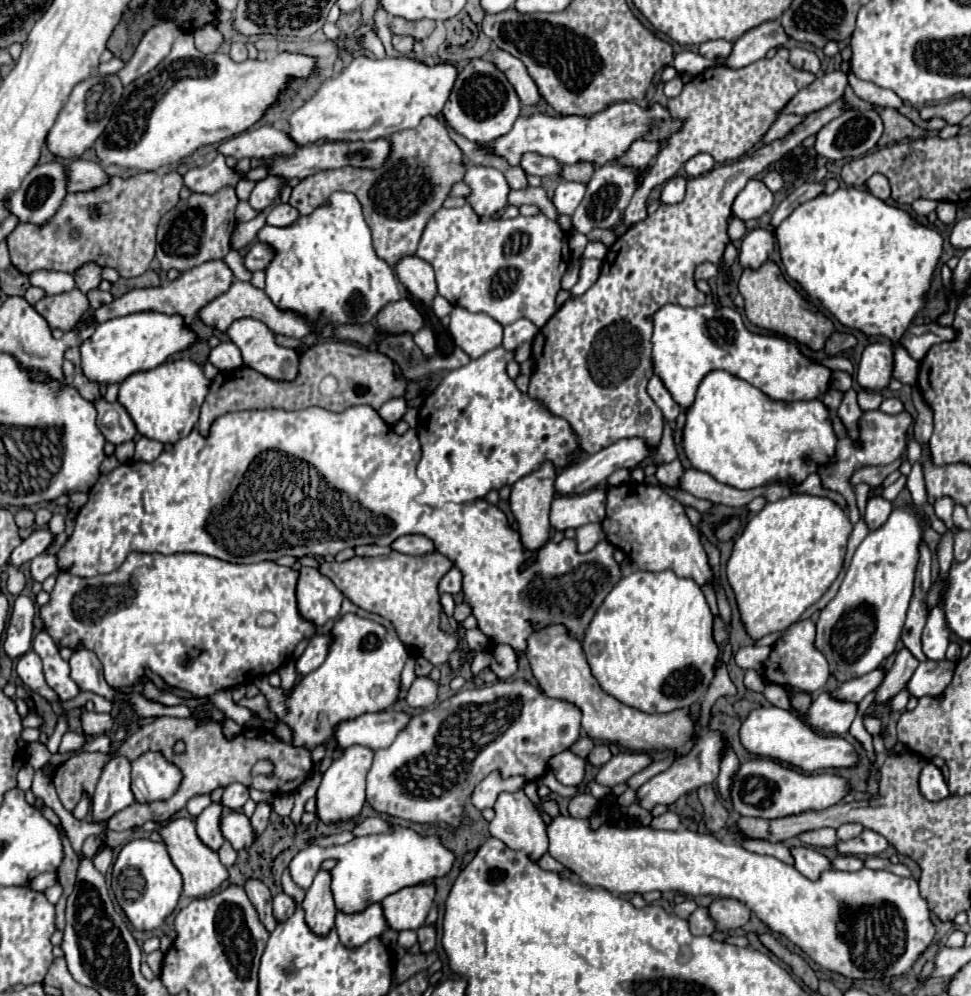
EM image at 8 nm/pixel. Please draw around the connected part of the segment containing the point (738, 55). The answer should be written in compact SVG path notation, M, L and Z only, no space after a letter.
M779 20L763 22L763 24L755 26L753 30L745 32L735 42L733 52L727 58L725 66L743 68L743 66L747 66L751 62L757 62L757 60L765 58L769 48L781 48L787 40L789 40L789 36L785 34L785 30L783 30Z

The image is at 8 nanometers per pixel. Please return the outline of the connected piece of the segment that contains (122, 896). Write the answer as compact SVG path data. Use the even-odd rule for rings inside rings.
M135 838L127 842L113 864L113 892L119 906L137 930L153 930L173 912L181 896L181 874L173 866L163 842L149 838Z

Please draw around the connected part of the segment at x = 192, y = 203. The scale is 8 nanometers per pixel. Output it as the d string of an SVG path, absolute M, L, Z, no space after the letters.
M223 186L215 194L193 192L187 200L181 200L171 212L161 218L157 230L157 260L163 272L175 268L179 272L191 270L207 260L223 258L231 250L231 234L237 226L235 208L237 196L231 186Z

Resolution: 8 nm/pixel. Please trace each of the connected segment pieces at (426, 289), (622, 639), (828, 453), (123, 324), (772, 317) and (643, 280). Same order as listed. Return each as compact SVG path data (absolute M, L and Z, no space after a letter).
M415 254L401 256L395 264L395 274L397 274L397 280L415 298L419 298L425 304L431 304L433 296L437 294L437 286L435 286L435 272L425 260L421 260Z
M633 570L629 576L619 580L619 584L605 598L603 606L597 610L591 626L587 628L583 652L593 676L607 694L635 710L655 714L691 708L693 704L703 702L713 680L719 646L713 638L713 614L705 594L691 578L681 578L673 570Z
M715 370L703 378L695 402L689 410L685 410L687 422L683 430L683 448L693 468L711 474L717 482L751 490L759 486L767 486L771 482L789 480L793 484L801 484L811 472L823 466L833 466L833 456L837 448L837 434L833 430L833 416L821 400L807 402L771 402L761 390L751 386L749 382L731 376L729 372Z
M135 312L121 318L107 320L95 328L95 334L83 342L81 364L89 380L99 384L123 382L133 372L153 370L163 364L169 356L187 350L199 340L193 328L179 314L161 314L161 312Z
M767 260L761 268L751 270L745 268L739 280L739 292L745 298L745 314L751 320L751 324L783 334L787 338L793 338L801 344L807 344L811 350L821 350L827 336L833 332L833 322L815 310L783 276L779 266L773 260Z
M845 98L831 102L823 110L811 112L803 118L795 130L791 130L785 138L779 138L771 144L757 148L755 152L729 162L719 164L711 172L689 178L685 200L673 206L659 206L653 214L645 220L627 228L623 236L615 240L605 256L605 268L597 278L597 282L577 298L569 298L557 314L549 318L549 322L537 332L531 348L531 358L535 362L531 382L529 382L529 396L539 400L553 416L559 416L571 424L571 430L587 454L595 454L617 442L621 438L641 436L647 438L649 444L659 444L663 432L663 414L647 394L647 382L653 376L653 314L663 308L665 304L679 304L679 306L701 306L705 304L705 294L695 286L693 272L695 266L701 262L719 262L723 254L723 246L727 244L727 218L731 216L731 204L741 188L763 172L773 162L781 160L789 150L797 148L805 138L815 136L821 126L839 118L847 112Z

